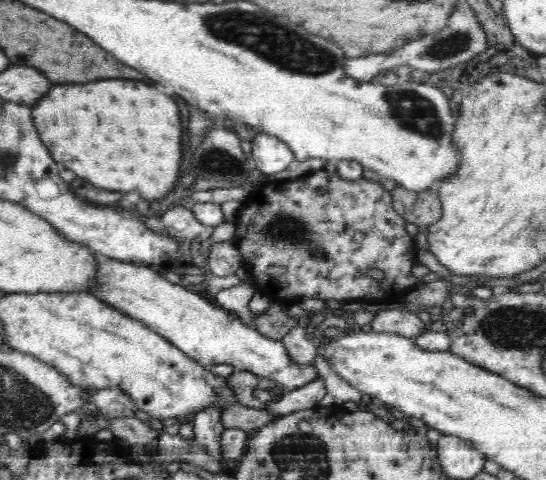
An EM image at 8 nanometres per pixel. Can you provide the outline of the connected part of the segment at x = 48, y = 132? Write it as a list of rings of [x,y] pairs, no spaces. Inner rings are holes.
[[[98,80],[92,84],[58,84],[52,86],[52,96],[44,96],[31,107],[35,127],[44,138],[51,157],[86,178],[96,188],[132,192],[138,190],[146,200],[162,198],[176,186],[178,178],[178,138],[182,126],[178,124],[178,106],[170,93],[162,94],[158,88],[134,80]]]

